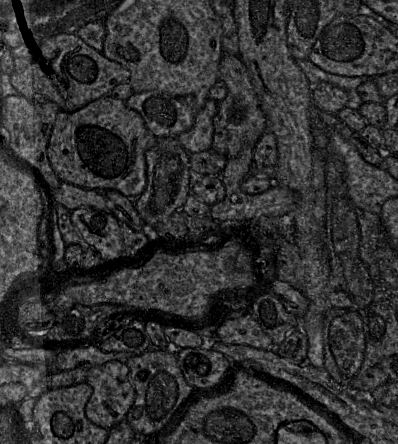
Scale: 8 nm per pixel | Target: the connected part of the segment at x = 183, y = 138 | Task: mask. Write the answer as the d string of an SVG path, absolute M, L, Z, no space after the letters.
M207 99L204 107L196 113L193 126L177 136L179 143L189 153L197 153L211 148L213 141L213 119L218 111L218 102Z

